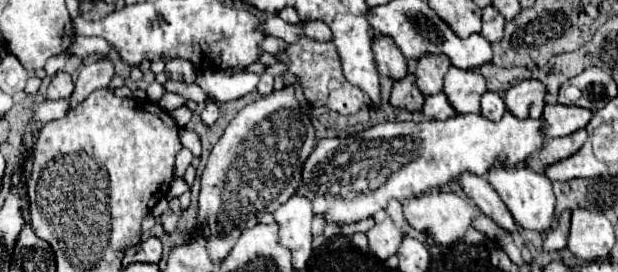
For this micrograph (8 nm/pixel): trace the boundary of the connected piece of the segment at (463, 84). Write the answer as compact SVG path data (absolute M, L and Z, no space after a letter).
M451 66L445 76L443 92L459 114L479 112L479 98L487 92L485 78L475 70L461 70Z

